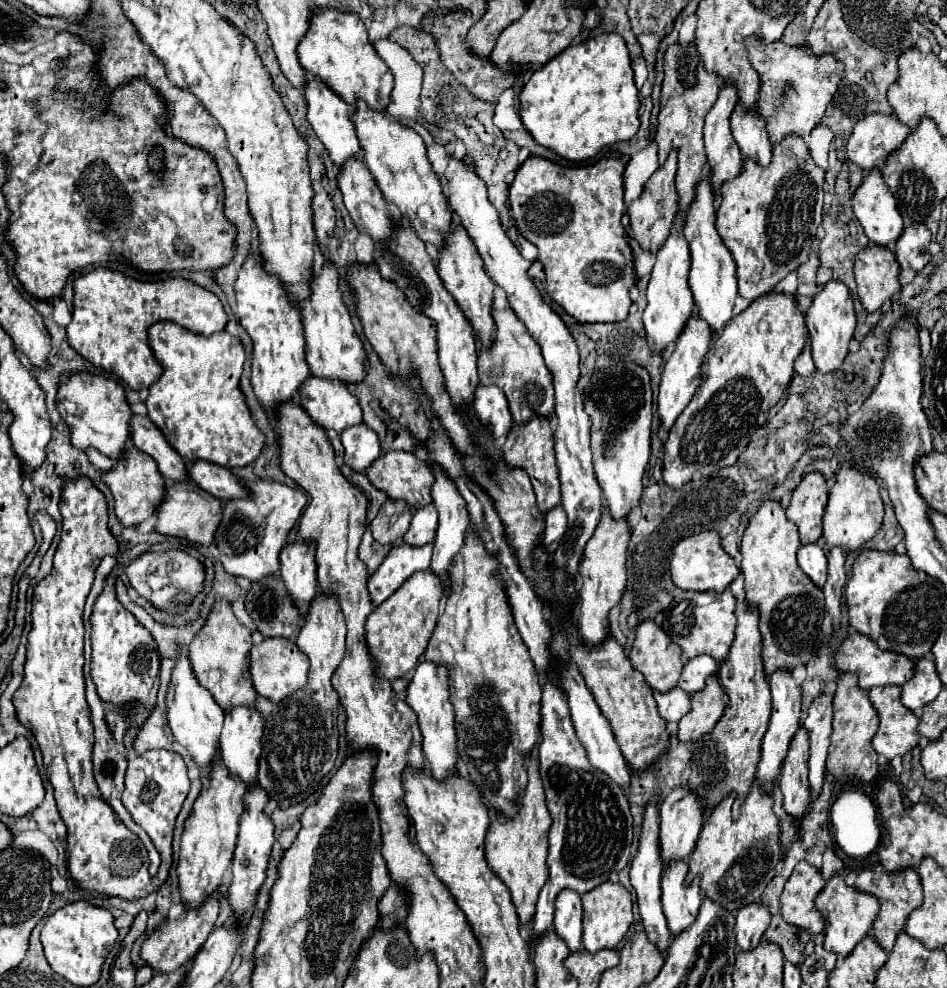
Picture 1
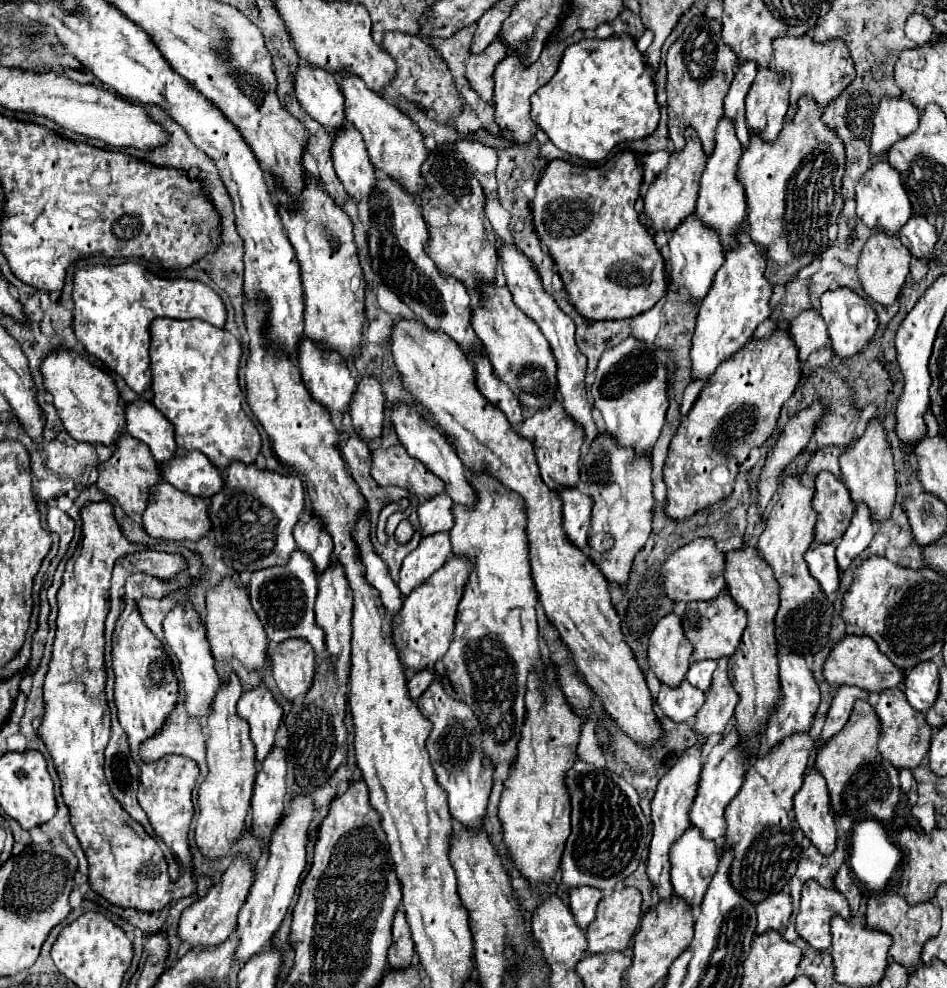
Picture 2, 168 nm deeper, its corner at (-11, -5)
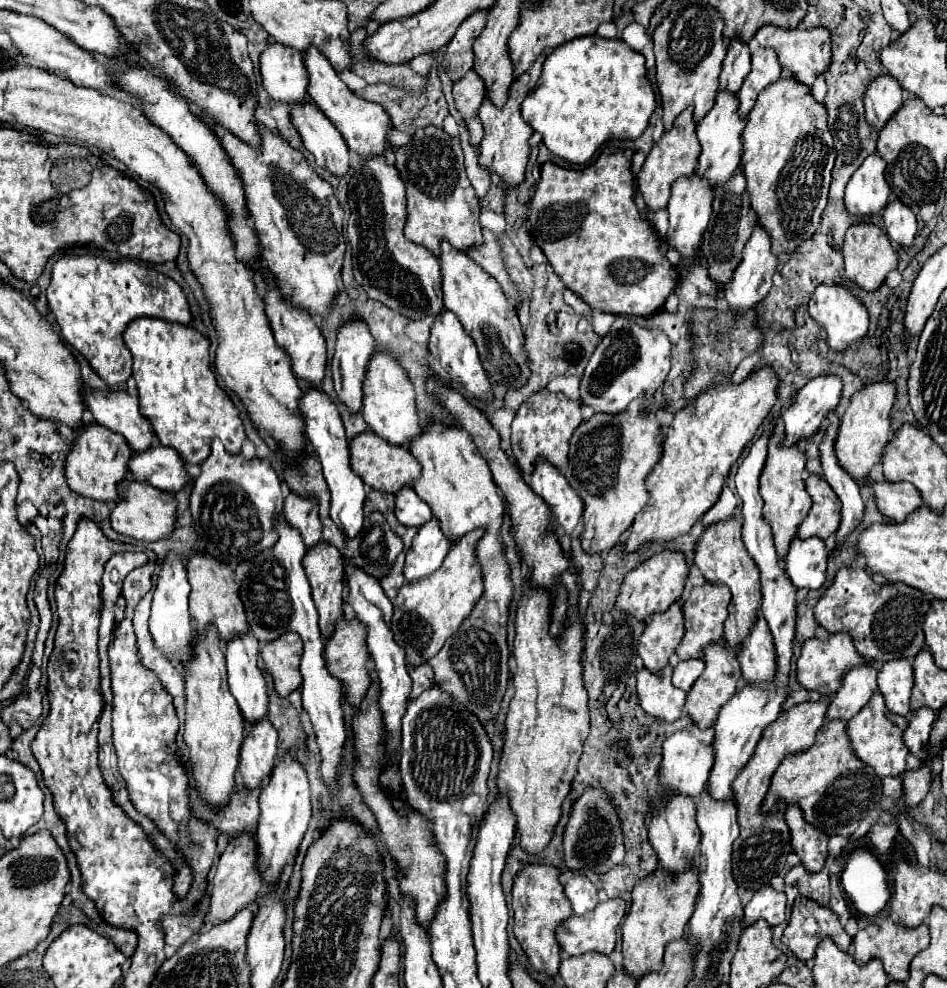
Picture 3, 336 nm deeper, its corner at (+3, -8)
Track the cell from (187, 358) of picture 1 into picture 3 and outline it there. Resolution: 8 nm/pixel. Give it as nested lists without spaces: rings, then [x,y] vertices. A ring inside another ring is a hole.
[[[140,317],[128,323],[124,331],[124,345],[130,349],[134,357],[132,377],[136,379],[136,387],[140,393],[140,413],[150,421],[156,437],[162,445],[178,451],[184,463],[202,463],[210,455],[210,441],[218,437],[226,451],[238,453],[244,441],[244,423],[240,419],[240,411],[234,407],[232,399],[226,391],[222,391],[216,383],[216,377],[210,369],[210,341],[198,333],[194,327],[170,323],[152,317]]]

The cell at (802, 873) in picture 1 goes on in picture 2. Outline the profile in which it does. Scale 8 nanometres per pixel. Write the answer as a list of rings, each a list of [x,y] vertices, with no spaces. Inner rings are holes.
[[[808,880],[802,886],[800,910],[796,914],[796,932],[814,950],[828,950],[832,940],[830,918],[834,914],[850,918],[846,898],[836,888],[826,890],[820,884],[816,884],[816,880]]]

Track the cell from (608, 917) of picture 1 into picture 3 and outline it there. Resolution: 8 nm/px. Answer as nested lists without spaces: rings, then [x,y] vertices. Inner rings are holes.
[[[608,899],[604,903],[600,903],[594,911],[586,913],[586,915],[570,915],[556,931],[556,939],[560,943],[560,949],[566,957],[572,955],[582,955],[588,951],[596,951],[596,953],[604,953],[610,955],[614,951],[616,945],[616,929],[620,925],[620,921],[626,915],[626,903],[624,899]]]

